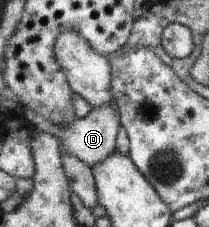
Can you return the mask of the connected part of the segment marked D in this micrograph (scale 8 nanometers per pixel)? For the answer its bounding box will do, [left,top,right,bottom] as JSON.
[24,107,121,169]

